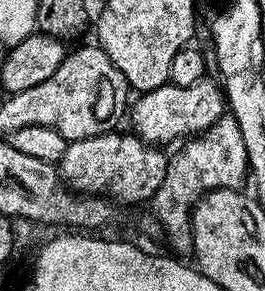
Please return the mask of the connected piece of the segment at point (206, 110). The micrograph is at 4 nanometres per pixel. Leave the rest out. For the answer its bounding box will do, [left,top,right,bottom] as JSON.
[129,78,225,146]

